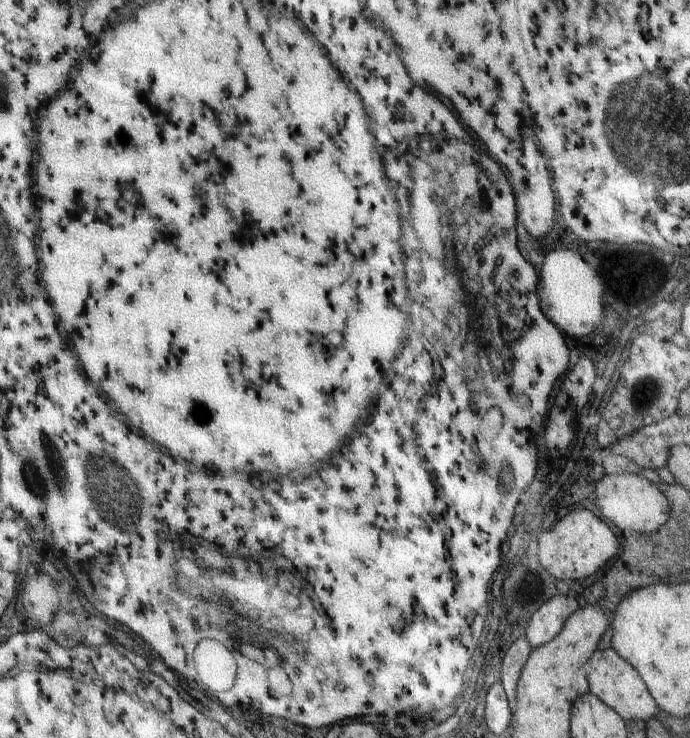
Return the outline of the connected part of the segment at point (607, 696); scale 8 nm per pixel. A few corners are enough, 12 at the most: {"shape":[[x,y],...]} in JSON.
{"shape":[[611,648],[583,665],[587,690],[623,721],[658,708]]}

